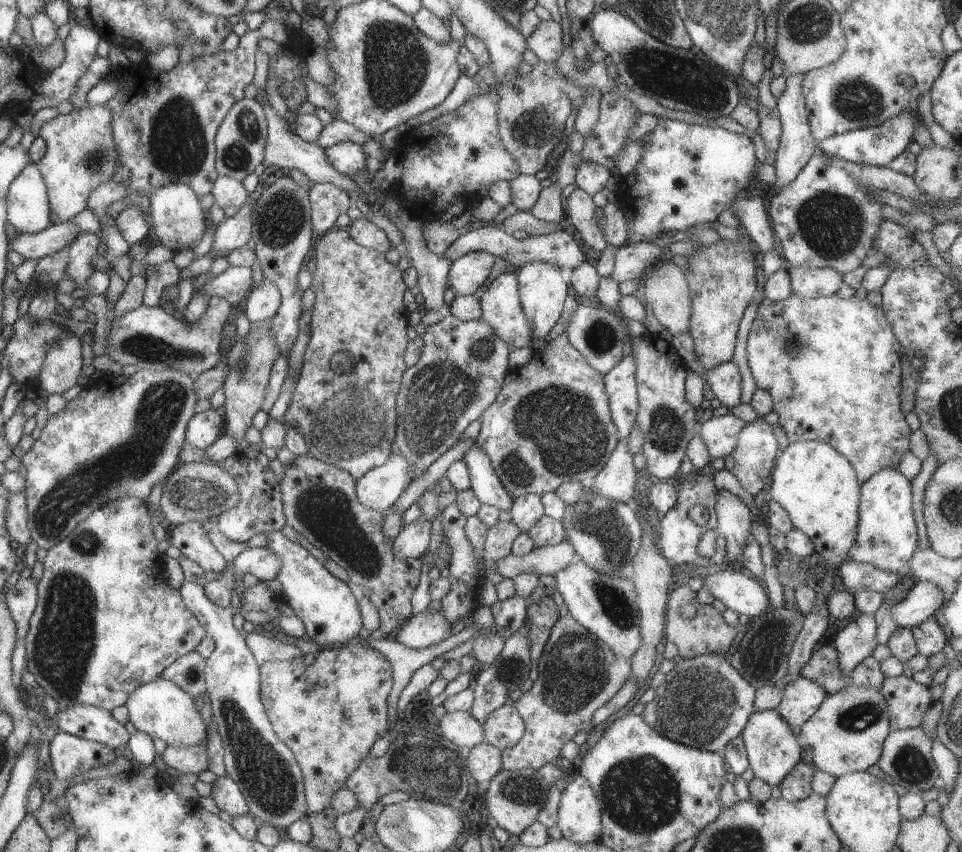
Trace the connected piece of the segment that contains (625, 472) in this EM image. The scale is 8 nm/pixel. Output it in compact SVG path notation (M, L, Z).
M628 436L619 438L605 466L590 484L597 496L632 504L637 497L633 492L637 471L633 466L634 455L631 454L631 450L627 446L627 439Z

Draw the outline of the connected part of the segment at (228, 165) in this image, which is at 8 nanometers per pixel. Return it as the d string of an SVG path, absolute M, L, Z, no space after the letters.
M243 97L229 108L225 118L217 129L215 143L215 170L218 175L225 175L241 181L253 168L261 164L263 150L267 140L266 116L263 107L255 98Z

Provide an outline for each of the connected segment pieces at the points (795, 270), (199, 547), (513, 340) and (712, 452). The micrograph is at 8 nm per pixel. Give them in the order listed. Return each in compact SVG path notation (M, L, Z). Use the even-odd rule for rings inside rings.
M790 266L787 271L793 294L808 299L831 296L844 284L842 275L829 267L807 269Z
M191 520L177 526L170 526L169 540L181 555L198 564L204 571L220 572L225 560L209 541L200 521Z
M500 273L479 298L481 316L497 338L501 338L510 351L530 345L530 325L525 318L517 288L516 273Z
M728 412L720 417L712 416L697 426L696 432L707 447L707 452L711 458L724 458L733 454L737 436L745 425L743 420Z

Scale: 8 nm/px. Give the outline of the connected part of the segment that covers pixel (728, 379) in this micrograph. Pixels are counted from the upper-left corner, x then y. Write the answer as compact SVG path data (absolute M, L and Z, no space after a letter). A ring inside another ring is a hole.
M732 361L723 362L711 370L706 370L705 384L709 386L716 400L728 409L741 404L739 400L741 378L737 365Z

